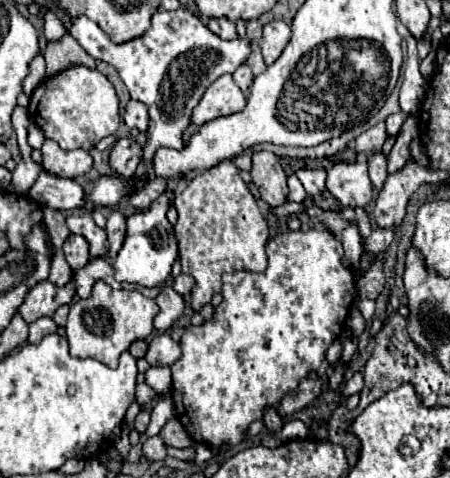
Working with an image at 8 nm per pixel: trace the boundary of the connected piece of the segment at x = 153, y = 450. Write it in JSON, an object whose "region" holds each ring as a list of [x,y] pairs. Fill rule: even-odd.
{"region":[[[152,436],[144,442],[142,446],[142,452],[148,460],[156,462],[156,460],[164,460],[166,458],[166,444],[164,444],[164,438],[162,436]]]}

